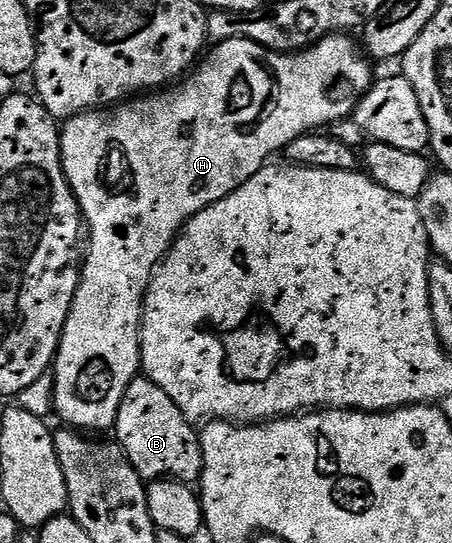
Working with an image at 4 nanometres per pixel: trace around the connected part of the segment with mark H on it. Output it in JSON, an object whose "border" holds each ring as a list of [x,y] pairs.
{"border":[[[333,33],[331,37],[322,38],[317,45],[312,45],[309,49],[301,49],[299,53],[275,53],[246,39],[221,41],[213,48],[216,50],[212,54],[209,52],[179,83],[173,84],[163,91],[153,92],[151,95],[140,95],[135,99],[129,99],[111,107],[101,107],[80,113],[77,117],[69,117],[63,122],[60,130],[62,167],[66,179],[74,191],[76,202],[80,204],[87,232],[88,229],[92,232],[89,237],[88,234],[86,237],[86,252],[83,254],[80,270],[80,286],[74,295],[74,303],[70,307],[70,315],[64,325],[64,333],[60,337],[60,346],[54,362],[56,413],[64,420],[61,422],[65,426],[77,431],[111,430],[115,426],[122,395],[126,395],[126,387],[130,387],[130,383],[142,369],[140,324],[144,321],[144,296],[148,293],[148,284],[152,281],[152,274],[156,272],[158,266],[167,257],[168,250],[180,236],[180,230],[184,228],[184,224],[194,215],[198,215],[198,211],[202,211],[206,207],[226,199],[226,195],[238,191],[238,187],[242,187],[242,183],[249,181],[259,169],[263,169],[275,158],[272,157],[275,153],[276,156],[283,154],[284,148],[290,143],[294,143],[294,139],[298,139],[303,133],[323,130],[325,127],[331,127],[336,122],[351,118],[355,114],[357,103],[372,88],[374,76],[372,77],[373,62],[366,56],[365,50],[357,42],[356,46],[350,38],[351,36],[342,33]]]}

